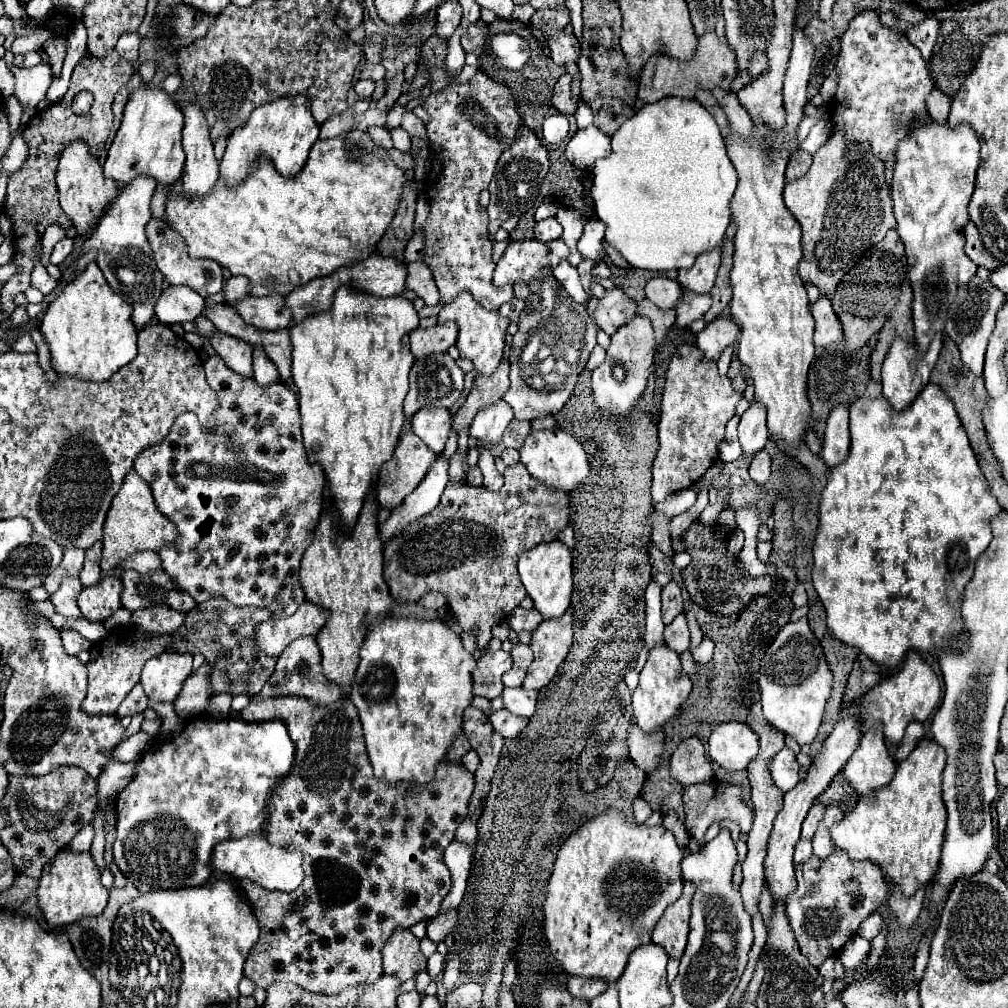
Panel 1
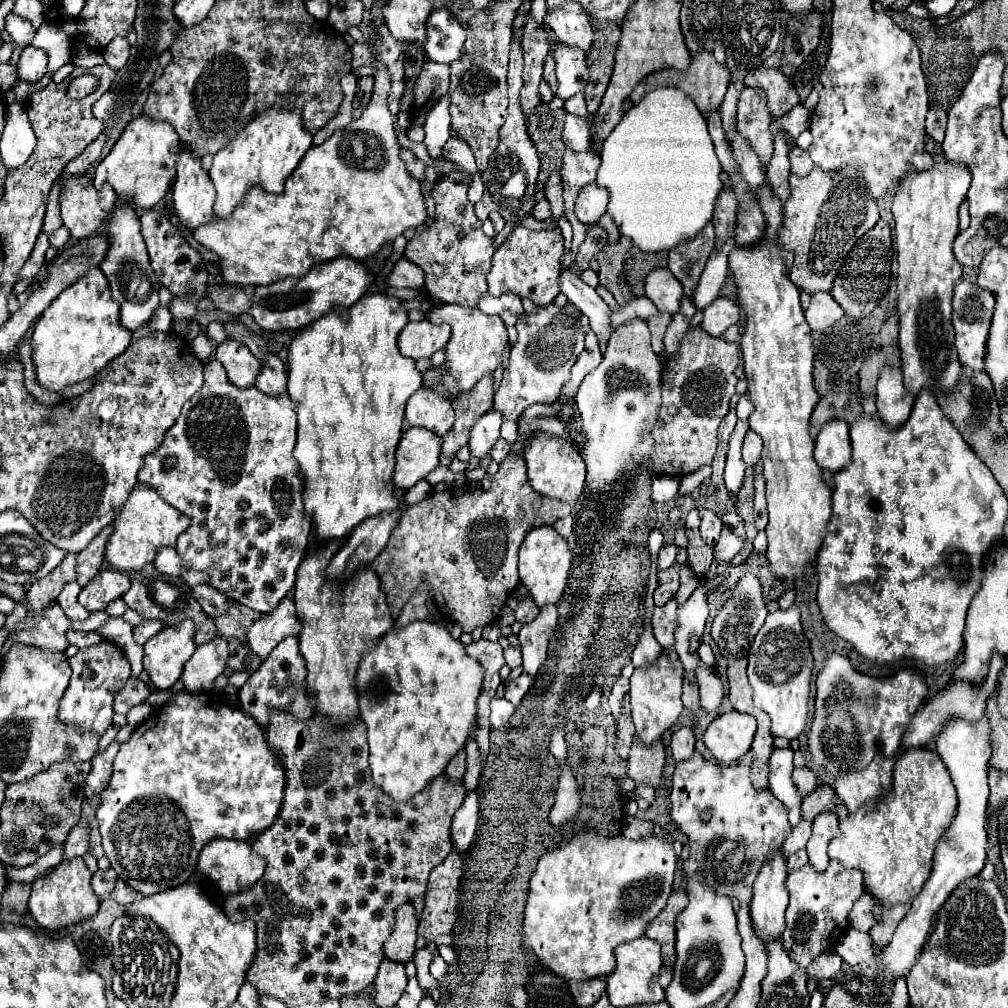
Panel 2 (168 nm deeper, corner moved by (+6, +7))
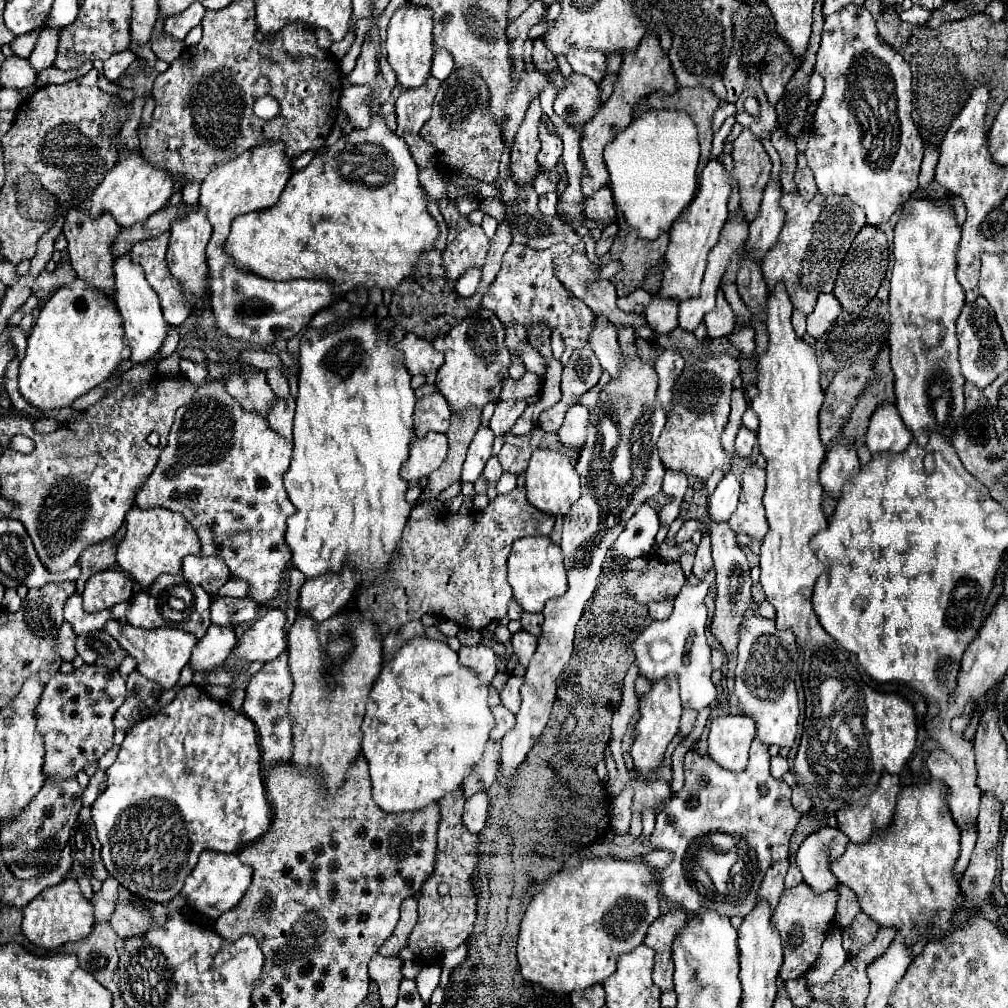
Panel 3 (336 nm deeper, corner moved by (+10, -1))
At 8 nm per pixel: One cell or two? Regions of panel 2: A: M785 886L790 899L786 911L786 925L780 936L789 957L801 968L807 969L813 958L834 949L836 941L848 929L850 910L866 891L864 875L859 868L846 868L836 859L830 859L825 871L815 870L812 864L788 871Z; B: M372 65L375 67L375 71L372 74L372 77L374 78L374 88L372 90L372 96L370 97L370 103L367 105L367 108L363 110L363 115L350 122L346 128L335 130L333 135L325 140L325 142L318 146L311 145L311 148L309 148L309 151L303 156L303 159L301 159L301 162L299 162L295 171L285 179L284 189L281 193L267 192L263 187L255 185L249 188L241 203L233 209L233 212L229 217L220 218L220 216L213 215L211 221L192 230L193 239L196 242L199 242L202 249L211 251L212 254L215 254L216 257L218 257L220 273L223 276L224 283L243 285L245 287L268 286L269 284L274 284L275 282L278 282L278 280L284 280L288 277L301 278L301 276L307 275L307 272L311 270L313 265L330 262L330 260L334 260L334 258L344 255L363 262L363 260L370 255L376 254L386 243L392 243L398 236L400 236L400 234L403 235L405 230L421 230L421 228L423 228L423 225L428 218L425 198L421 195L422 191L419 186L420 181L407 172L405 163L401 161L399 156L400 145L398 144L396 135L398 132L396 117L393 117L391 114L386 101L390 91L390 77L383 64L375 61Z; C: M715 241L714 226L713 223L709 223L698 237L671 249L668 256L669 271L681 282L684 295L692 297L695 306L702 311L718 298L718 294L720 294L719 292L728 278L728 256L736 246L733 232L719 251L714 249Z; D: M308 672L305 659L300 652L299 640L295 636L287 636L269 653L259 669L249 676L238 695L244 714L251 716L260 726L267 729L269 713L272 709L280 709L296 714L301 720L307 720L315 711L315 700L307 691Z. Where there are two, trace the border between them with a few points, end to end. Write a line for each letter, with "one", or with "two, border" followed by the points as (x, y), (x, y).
A: one
B: one
C: two, border (714, 249), (706, 260), (692, 296)
D: one

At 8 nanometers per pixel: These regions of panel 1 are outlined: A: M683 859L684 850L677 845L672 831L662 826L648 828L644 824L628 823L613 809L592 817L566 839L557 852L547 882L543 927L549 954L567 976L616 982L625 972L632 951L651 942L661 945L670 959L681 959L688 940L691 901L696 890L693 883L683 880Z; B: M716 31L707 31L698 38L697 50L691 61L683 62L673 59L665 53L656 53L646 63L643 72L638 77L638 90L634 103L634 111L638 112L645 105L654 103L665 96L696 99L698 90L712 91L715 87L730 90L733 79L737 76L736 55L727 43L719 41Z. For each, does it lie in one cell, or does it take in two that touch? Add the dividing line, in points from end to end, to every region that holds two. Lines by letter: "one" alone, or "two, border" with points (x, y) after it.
A: two, border (684, 881), (680, 895), (662, 913), (654, 925), (651, 931), (652, 941)
B: one

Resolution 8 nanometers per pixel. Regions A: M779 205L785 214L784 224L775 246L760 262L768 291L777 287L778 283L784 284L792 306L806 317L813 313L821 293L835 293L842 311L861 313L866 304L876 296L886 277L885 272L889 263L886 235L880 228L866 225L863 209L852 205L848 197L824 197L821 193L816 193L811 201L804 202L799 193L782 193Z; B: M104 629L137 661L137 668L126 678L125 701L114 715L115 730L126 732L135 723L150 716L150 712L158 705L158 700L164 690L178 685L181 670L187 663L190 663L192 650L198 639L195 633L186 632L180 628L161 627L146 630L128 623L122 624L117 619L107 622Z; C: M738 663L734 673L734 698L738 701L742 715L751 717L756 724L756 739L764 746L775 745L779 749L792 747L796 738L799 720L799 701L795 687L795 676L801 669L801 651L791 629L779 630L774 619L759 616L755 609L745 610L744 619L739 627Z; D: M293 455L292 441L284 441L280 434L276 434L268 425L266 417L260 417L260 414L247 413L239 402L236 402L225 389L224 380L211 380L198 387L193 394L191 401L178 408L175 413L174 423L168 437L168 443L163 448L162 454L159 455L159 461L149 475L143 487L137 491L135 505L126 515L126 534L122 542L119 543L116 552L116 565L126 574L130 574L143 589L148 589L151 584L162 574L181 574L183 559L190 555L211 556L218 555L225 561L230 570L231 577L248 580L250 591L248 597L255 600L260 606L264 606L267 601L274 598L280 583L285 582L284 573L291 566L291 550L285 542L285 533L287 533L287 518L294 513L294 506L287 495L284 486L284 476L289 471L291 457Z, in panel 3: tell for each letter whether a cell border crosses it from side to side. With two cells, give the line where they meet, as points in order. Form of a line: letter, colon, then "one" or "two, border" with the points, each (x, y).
A: two, border (865, 224), (854, 236), (844, 253), (831, 290), (832, 292)
B: two, border (136, 669), (156, 681), (164, 689)
C: one
D: two, border (135, 505), (142, 509), (163, 507), (180, 513), (198, 537), (200, 554)

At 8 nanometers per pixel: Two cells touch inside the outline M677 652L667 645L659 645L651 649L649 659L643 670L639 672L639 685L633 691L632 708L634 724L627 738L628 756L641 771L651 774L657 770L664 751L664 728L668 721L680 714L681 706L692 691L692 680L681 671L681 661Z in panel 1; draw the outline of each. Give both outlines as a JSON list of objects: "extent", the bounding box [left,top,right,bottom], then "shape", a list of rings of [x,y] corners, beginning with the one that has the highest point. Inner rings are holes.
[{"extent":[632,644,692,733],"shape":[[[665,644],[656,646],[651,649],[645,667],[639,672],[639,685],[632,692],[632,708],[634,724],[645,733],[654,733],[664,728],[668,721],[677,717],[680,714],[681,706],[685,704],[691,694],[692,680],[688,674],[681,671],[679,656]]]},{"extent":[627,724,664,774],"shape":[[[632,724],[627,738],[628,756],[641,771],[651,774],[657,770],[664,751],[664,732],[645,733],[636,724]]]}]

